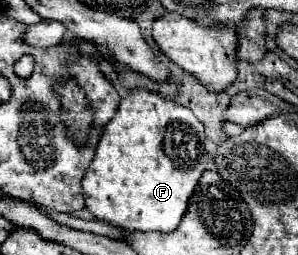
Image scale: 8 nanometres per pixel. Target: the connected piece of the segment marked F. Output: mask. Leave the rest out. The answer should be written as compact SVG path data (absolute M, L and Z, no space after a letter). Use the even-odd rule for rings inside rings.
M134 89L120 101L114 119L106 125L96 147L96 157L84 175L82 189L86 209L94 215L94 219L122 227L126 231L176 231L182 215L186 213L188 199L206 169L206 163L208 157L204 151L204 131L196 115L182 105L166 101L158 93Z

